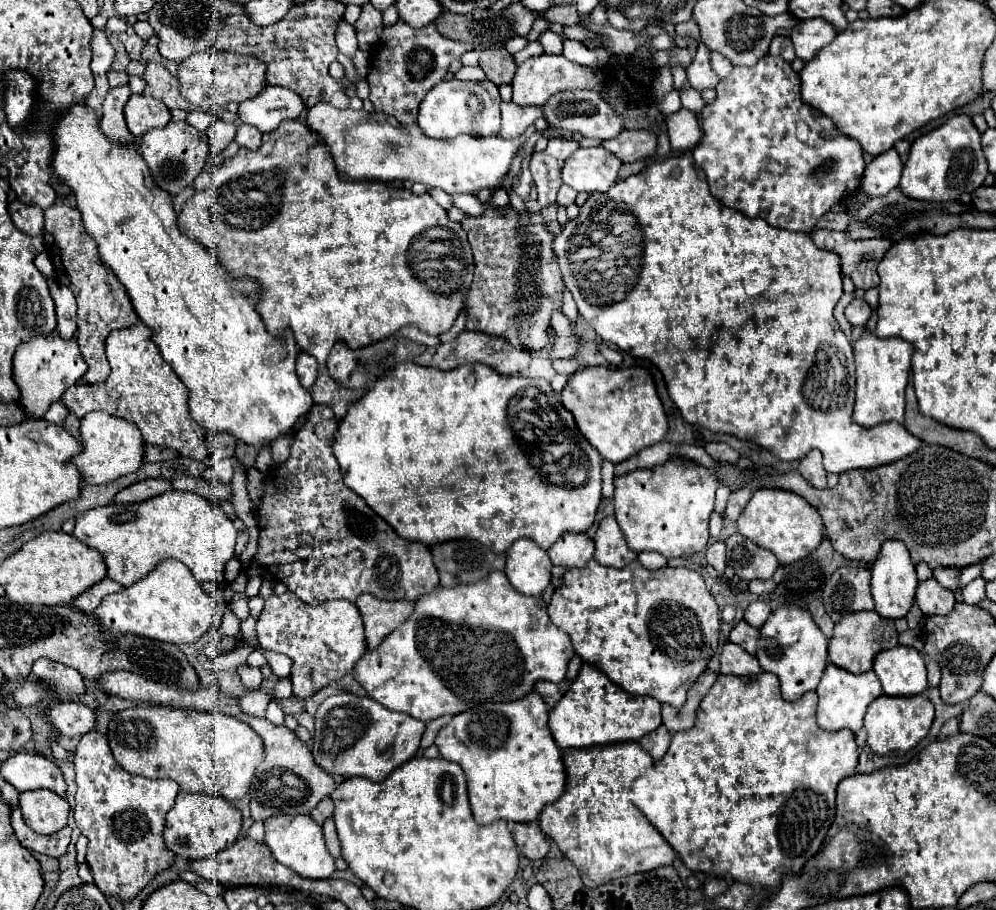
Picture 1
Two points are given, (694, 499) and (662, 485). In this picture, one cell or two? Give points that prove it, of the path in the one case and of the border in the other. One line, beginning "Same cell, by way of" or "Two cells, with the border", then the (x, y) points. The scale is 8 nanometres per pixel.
Same cell, by way of (695, 498)

